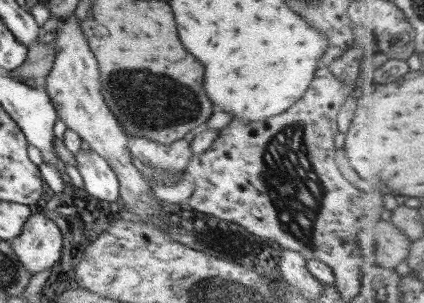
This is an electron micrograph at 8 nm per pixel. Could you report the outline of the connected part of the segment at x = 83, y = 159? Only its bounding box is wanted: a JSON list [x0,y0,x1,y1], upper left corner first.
[74,149,120,201]

